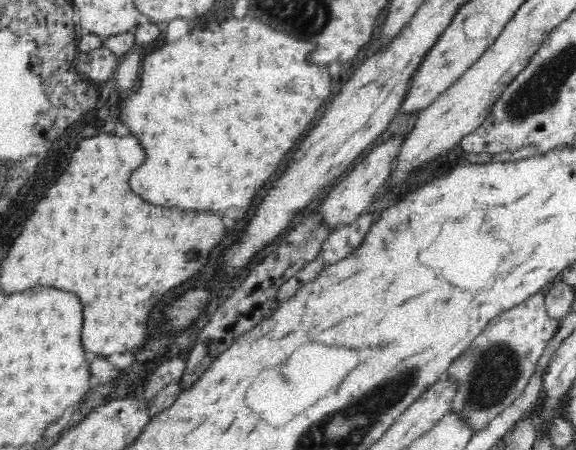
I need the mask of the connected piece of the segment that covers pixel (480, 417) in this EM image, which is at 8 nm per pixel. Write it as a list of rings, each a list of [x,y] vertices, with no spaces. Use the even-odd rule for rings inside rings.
[[[540,292],[529,295],[518,305],[491,319],[445,371],[447,378],[455,384],[451,409],[448,412],[461,417],[473,434],[486,429],[492,419],[510,407],[524,393],[530,378],[535,374],[538,360],[559,327],[560,320],[554,319],[546,310],[545,296]]]

